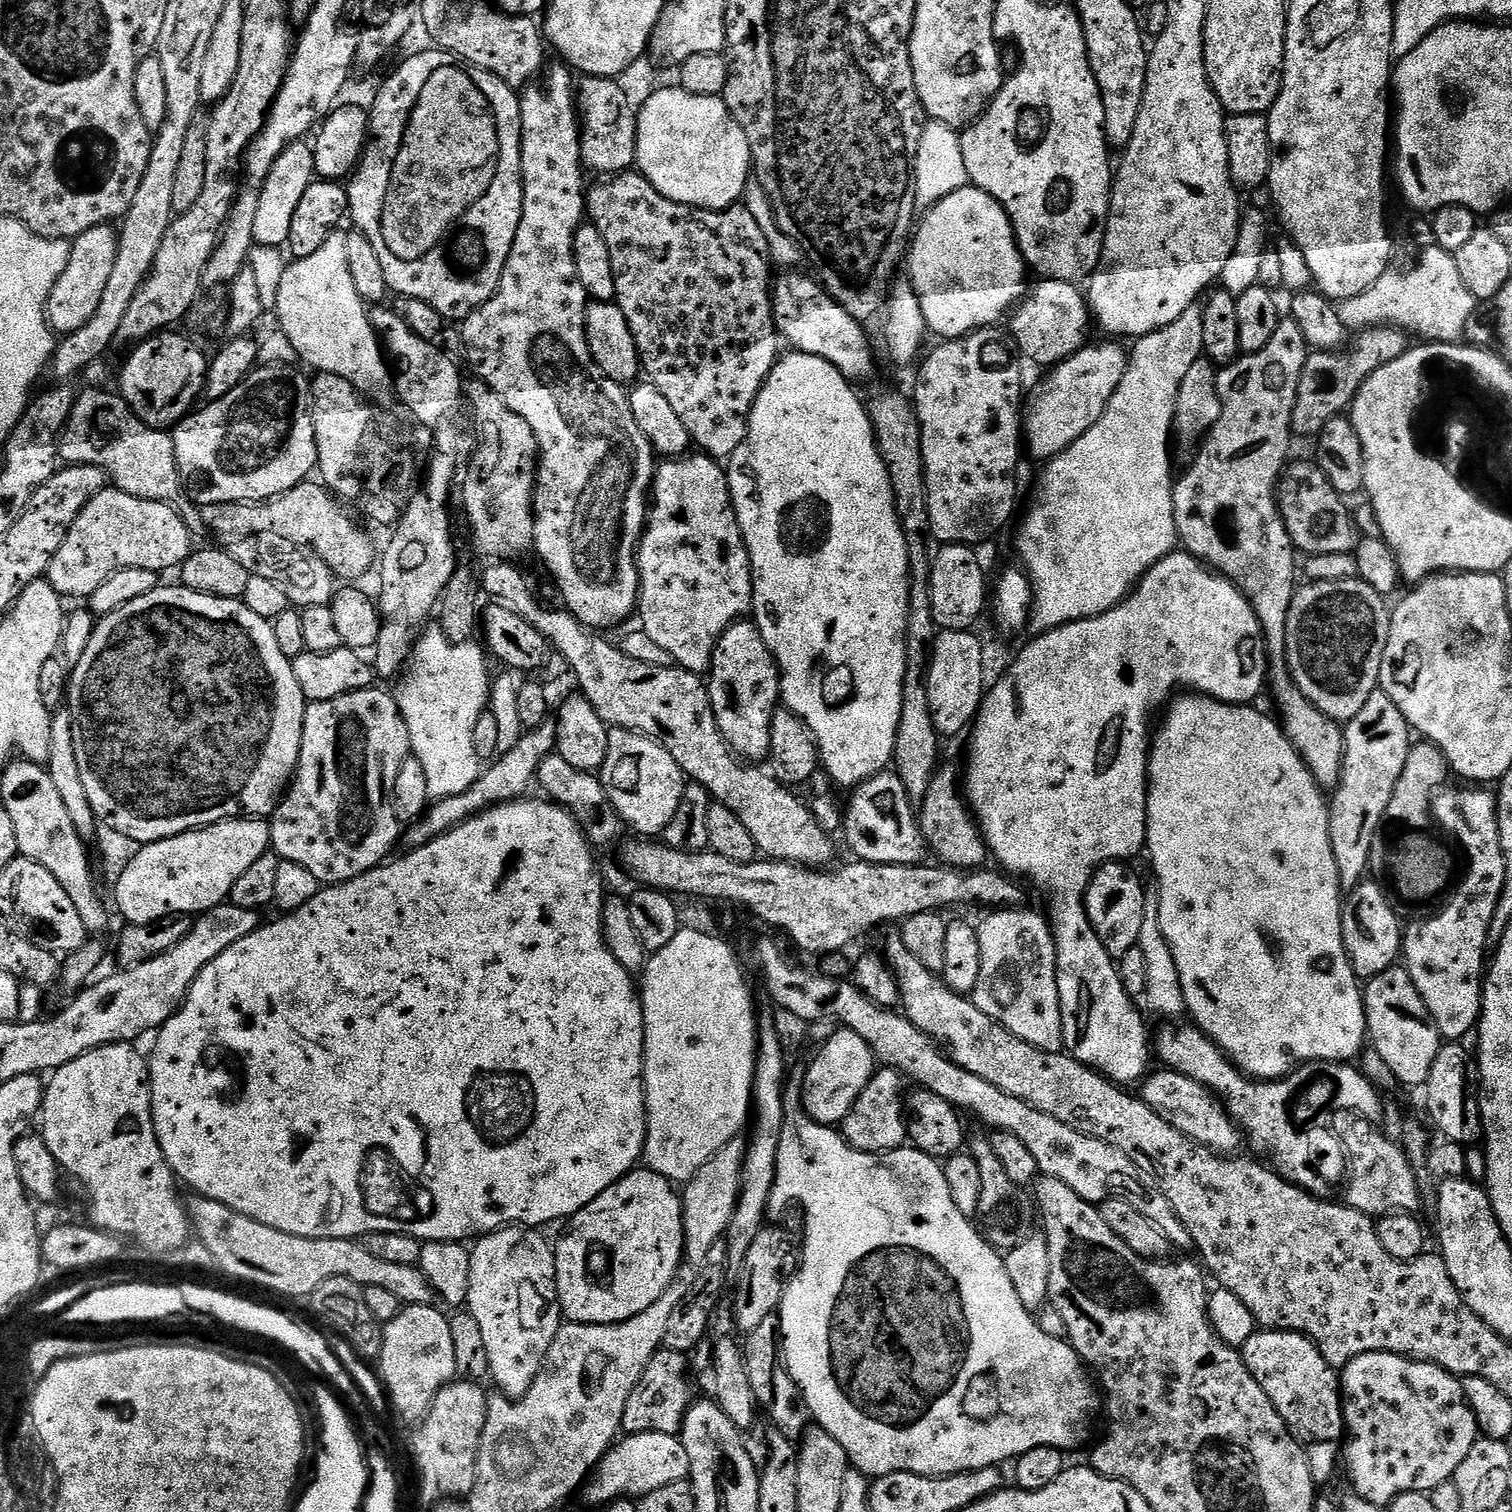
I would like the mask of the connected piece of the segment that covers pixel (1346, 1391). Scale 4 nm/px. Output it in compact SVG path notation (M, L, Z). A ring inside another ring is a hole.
M1371 1352L1354 1358L1342 1369L1339 1378L1340 1409L1344 1412L1344 1431L1346 1433L1342 1440L1342 1468L1348 1471L1348 1480L1352 1483L1351 1491L1366 1502L1388 1506L1391 1505L1394 1498L1398 1498L1398 1494L1406 1494L1407 1492L1431 1494L1438 1486L1442 1486L1442 1482L1455 1477L1458 1466L1462 1466L1466 1454L1470 1454L1470 1450L1476 1445L1476 1441L1481 1435L1481 1429L1476 1424L1472 1407L1464 1396L1464 1385L1461 1377L1453 1376L1452 1373L1447 1372L1444 1368L1439 1368L1436 1364L1430 1364L1426 1360L1409 1360L1406 1356L1390 1354L1389 1352Z

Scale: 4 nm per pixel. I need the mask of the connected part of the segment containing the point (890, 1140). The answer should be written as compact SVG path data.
M881 1067L870 1078L866 1090L858 1094L858 1102L846 1114L842 1125L844 1140L859 1152L892 1152L905 1147L909 1139L908 1121L906 1119L905 1077L893 1068Z

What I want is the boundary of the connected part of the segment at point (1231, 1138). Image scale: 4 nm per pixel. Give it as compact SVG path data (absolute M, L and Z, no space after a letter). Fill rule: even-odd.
M1161 1067L1160 1072L1149 1071L1144 1079L1139 1081L1138 1095L1140 1101L1158 1118L1170 1122L1174 1130L1186 1134L1194 1142L1204 1144L1213 1152L1221 1154L1236 1154L1242 1144L1242 1133L1235 1120L1228 1115L1228 1109L1210 1089L1202 1086L1202 1082L1194 1082L1194 1078L1186 1078L1186 1074L1178 1074L1173 1068Z

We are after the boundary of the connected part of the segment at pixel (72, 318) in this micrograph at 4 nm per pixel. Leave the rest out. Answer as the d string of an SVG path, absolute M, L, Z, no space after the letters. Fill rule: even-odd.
M112 226L91 228L86 234L77 236L71 241L71 246L72 253L68 259L68 265L66 270L62 270L50 294L46 313L49 325L60 334L82 330L82 326L86 326L86 322L94 318L98 304L102 302L106 284L110 282L110 276L116 265L118 232Z

